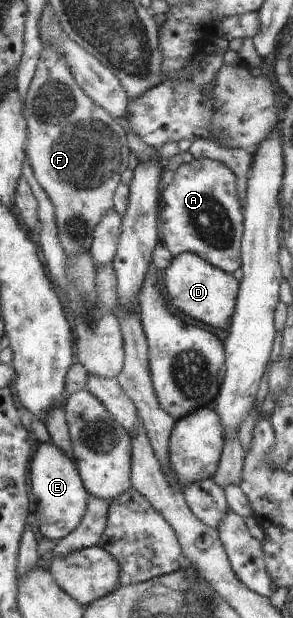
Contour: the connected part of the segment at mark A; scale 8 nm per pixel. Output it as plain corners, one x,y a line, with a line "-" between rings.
208,158
194,159
191,163
183,163
174,172
172,183
166,189
160,188
159,199
159,238
172,257
185,252
192,253
230,275
241,268
243,207
237,196
236,177
224,163

